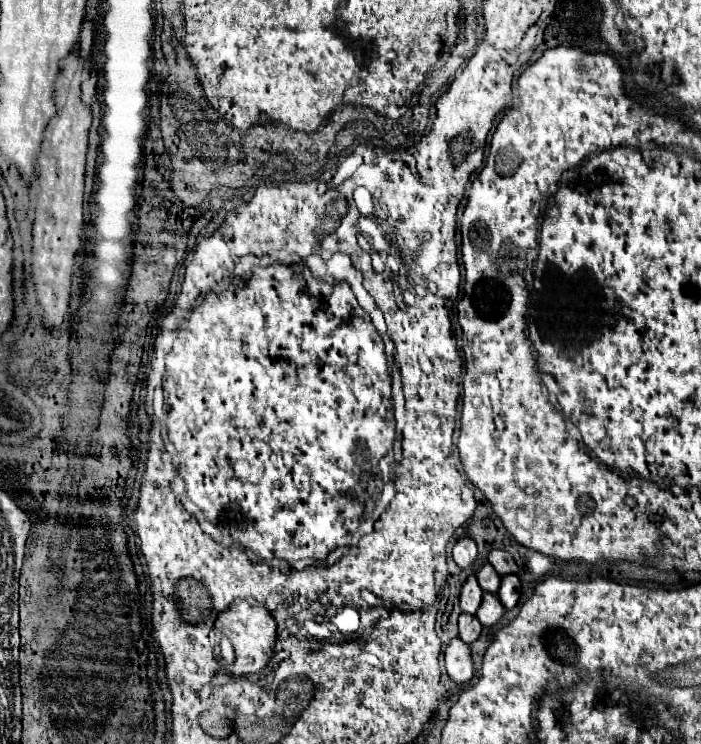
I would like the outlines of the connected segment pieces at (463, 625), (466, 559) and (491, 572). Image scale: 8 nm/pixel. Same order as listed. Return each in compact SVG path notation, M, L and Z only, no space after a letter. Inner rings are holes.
M460 614L458 628L460 628L460 640L466 642L466 644L474 642L480 636L480 630L482 630L480 622L472 614Z
M468 536L460 538L460 540L454 544L452 554L454 554L454 562L456 562L462 570L470 568L472 562L476 560L476 544L474 544L474 540L468 538Z
M484 564L478 572L476 572L476 578L478 578L478 584L484 592L490 592L490 594L496 594L498 588L500 588L500 576L496 574L496 570L490 566L490 564Z

